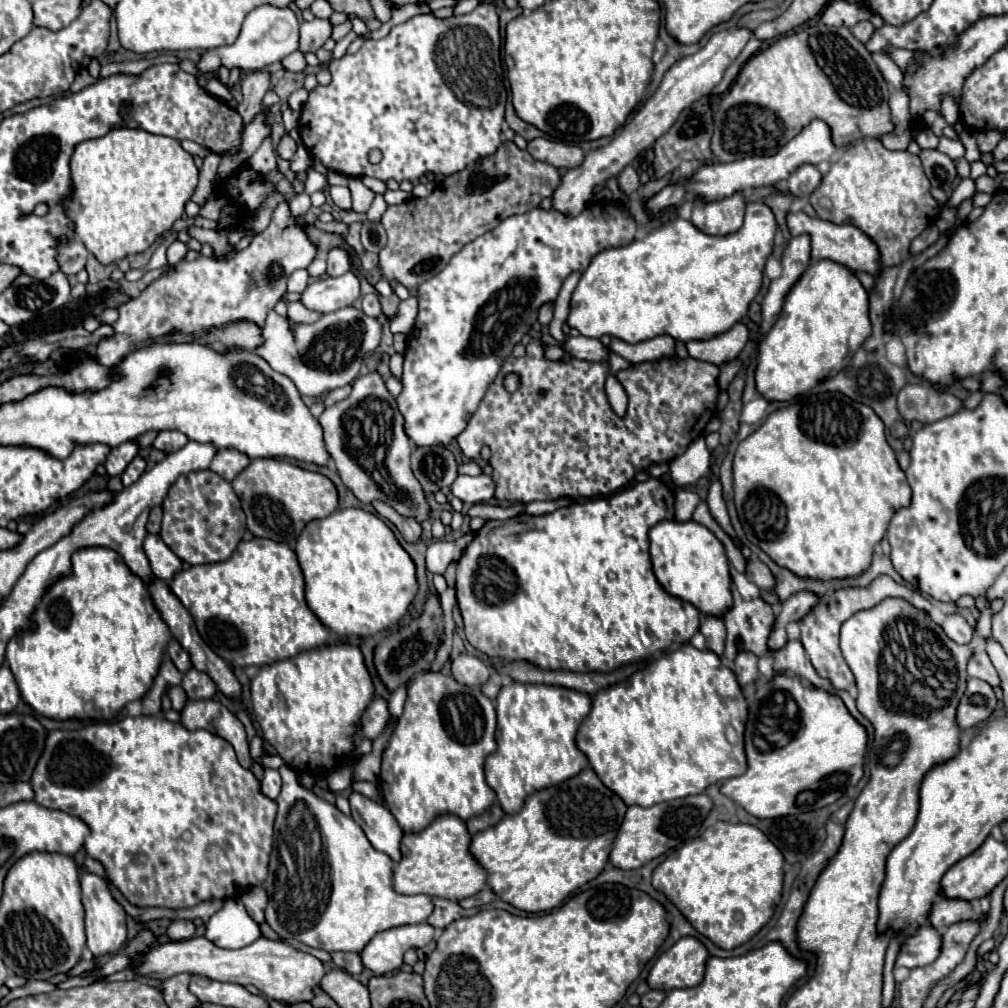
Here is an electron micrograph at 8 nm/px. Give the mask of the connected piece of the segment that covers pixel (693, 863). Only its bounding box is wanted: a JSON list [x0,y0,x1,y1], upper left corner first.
[653,822,785,950]

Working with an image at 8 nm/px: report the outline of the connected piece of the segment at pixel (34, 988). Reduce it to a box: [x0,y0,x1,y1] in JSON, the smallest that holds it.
[1,980,57,1006]

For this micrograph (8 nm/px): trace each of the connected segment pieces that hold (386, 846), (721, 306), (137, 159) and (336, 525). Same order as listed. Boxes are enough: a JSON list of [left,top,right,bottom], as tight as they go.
[[349,792,403,862],[567,202,775,344],[61,128,199,264],[295,508,419,636]]

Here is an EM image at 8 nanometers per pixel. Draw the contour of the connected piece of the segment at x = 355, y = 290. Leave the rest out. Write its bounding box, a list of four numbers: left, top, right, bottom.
[301,270,359,314]

